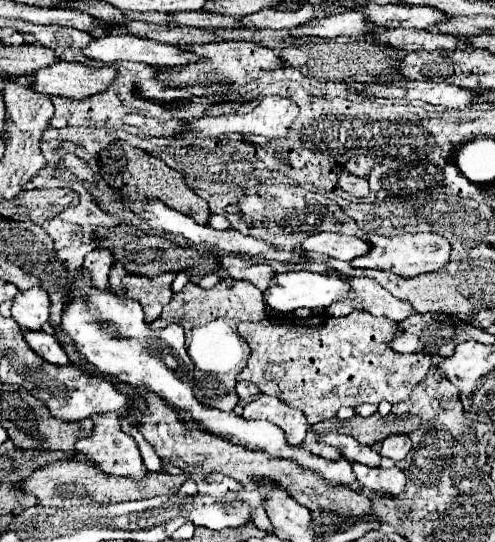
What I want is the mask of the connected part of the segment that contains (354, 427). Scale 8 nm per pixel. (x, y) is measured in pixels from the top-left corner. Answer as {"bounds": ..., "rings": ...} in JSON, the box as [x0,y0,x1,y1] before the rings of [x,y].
{"bounds":[313,413,421,445],"rings":[[[373,413],[369,417],[361,417],[361,415],[353,415],[351,419],[329,419],[323,423],[313,425],[315,433],[345,433],[355,437],[359,443],[363,445],[375,445],[381,443],[385,437],[395,435],[395,433],[411,433],[421,425],[421,421],[417,421],[417,417],[397,417],[393,413],[389,415],[381,415],[381,413]]]}

